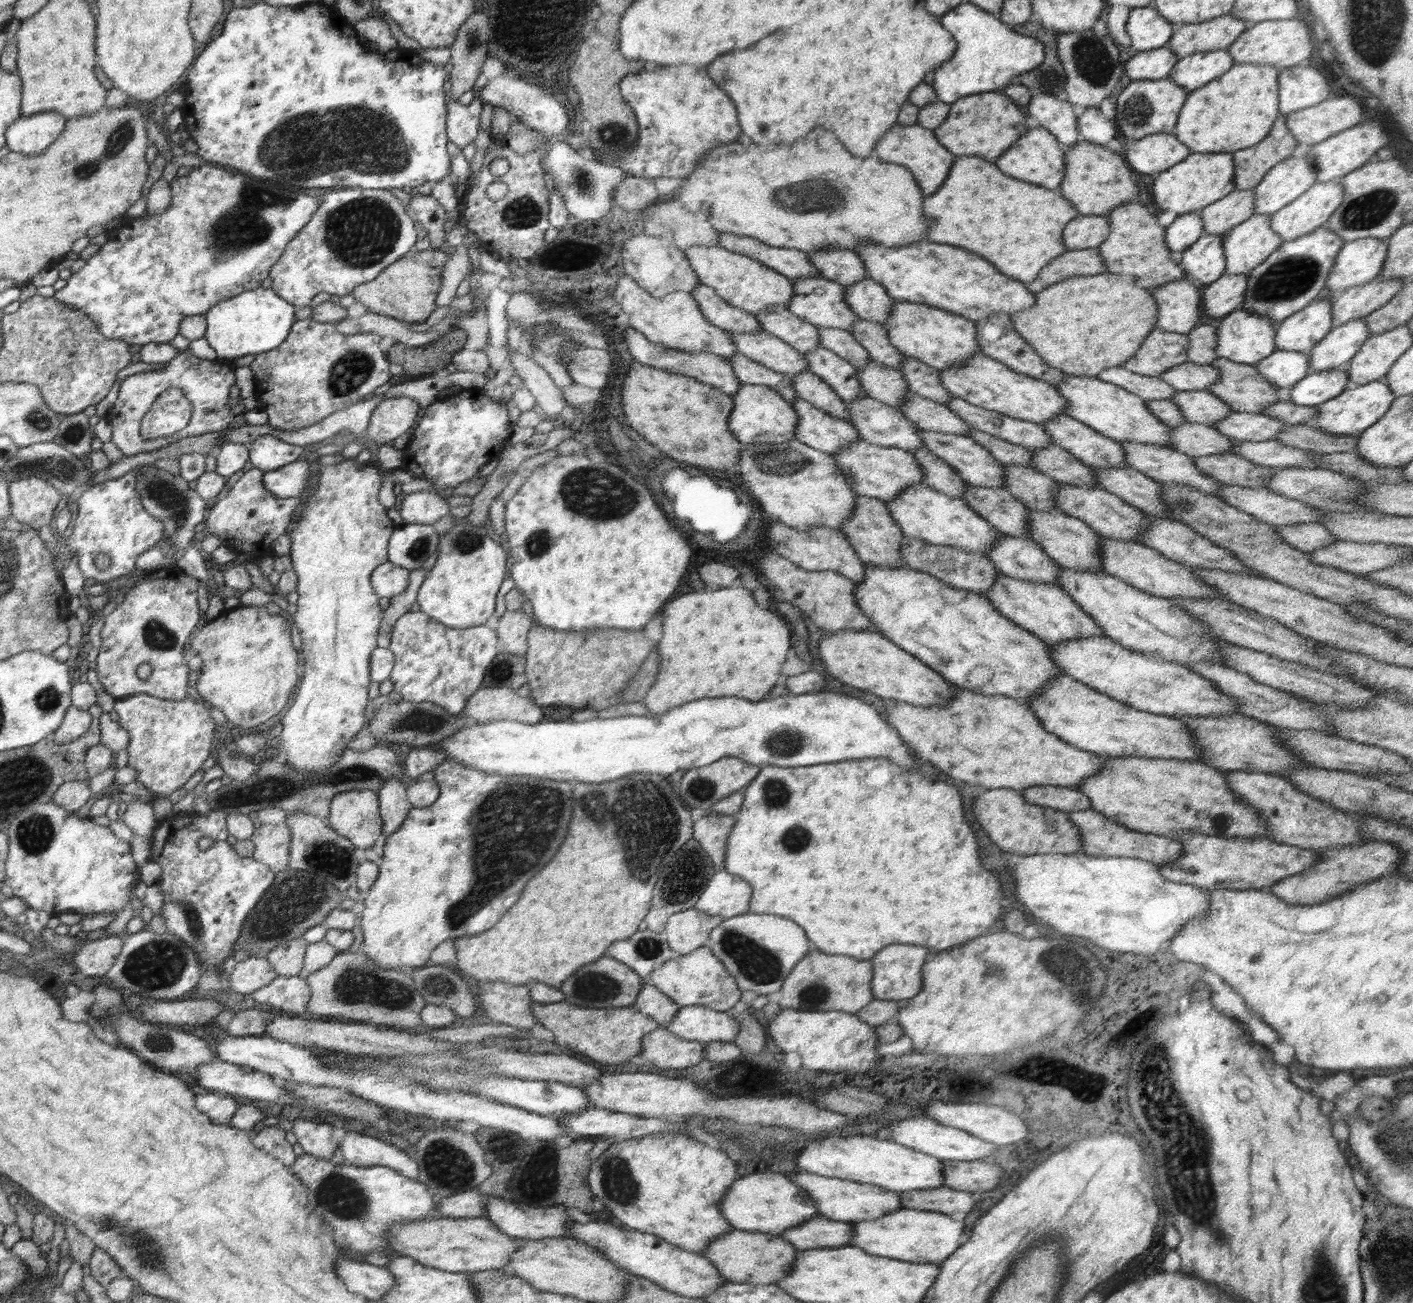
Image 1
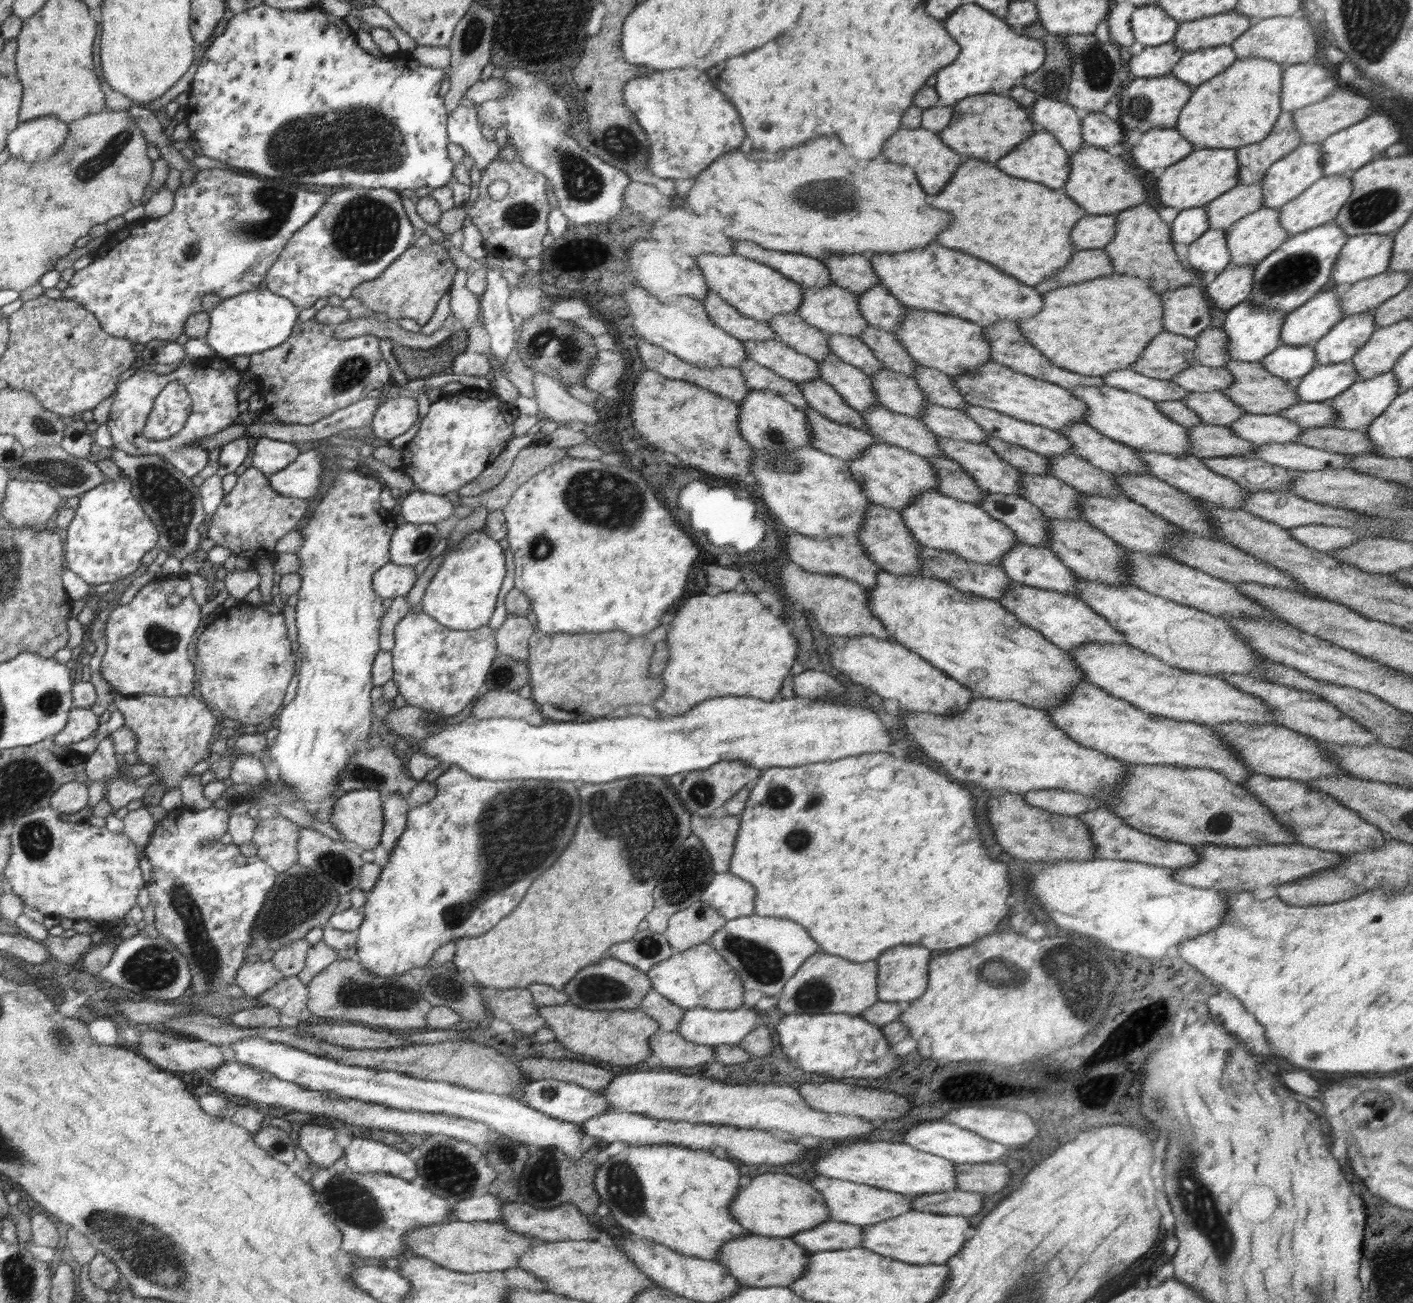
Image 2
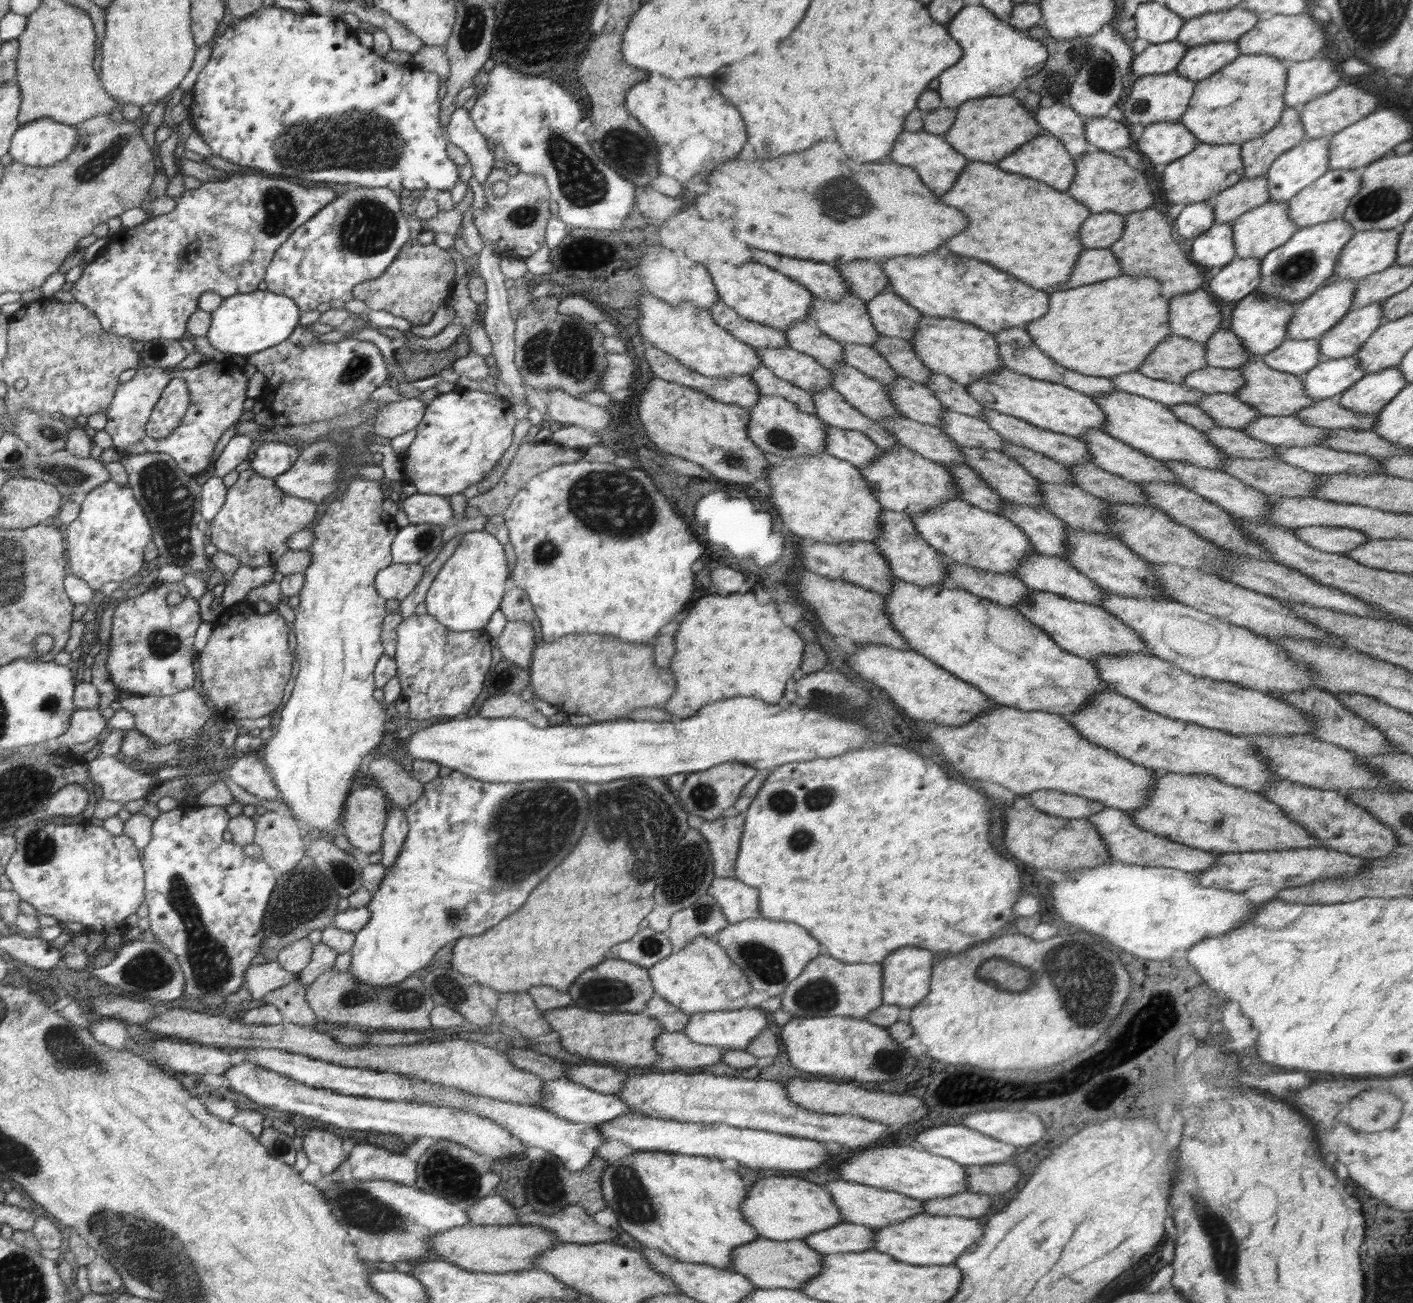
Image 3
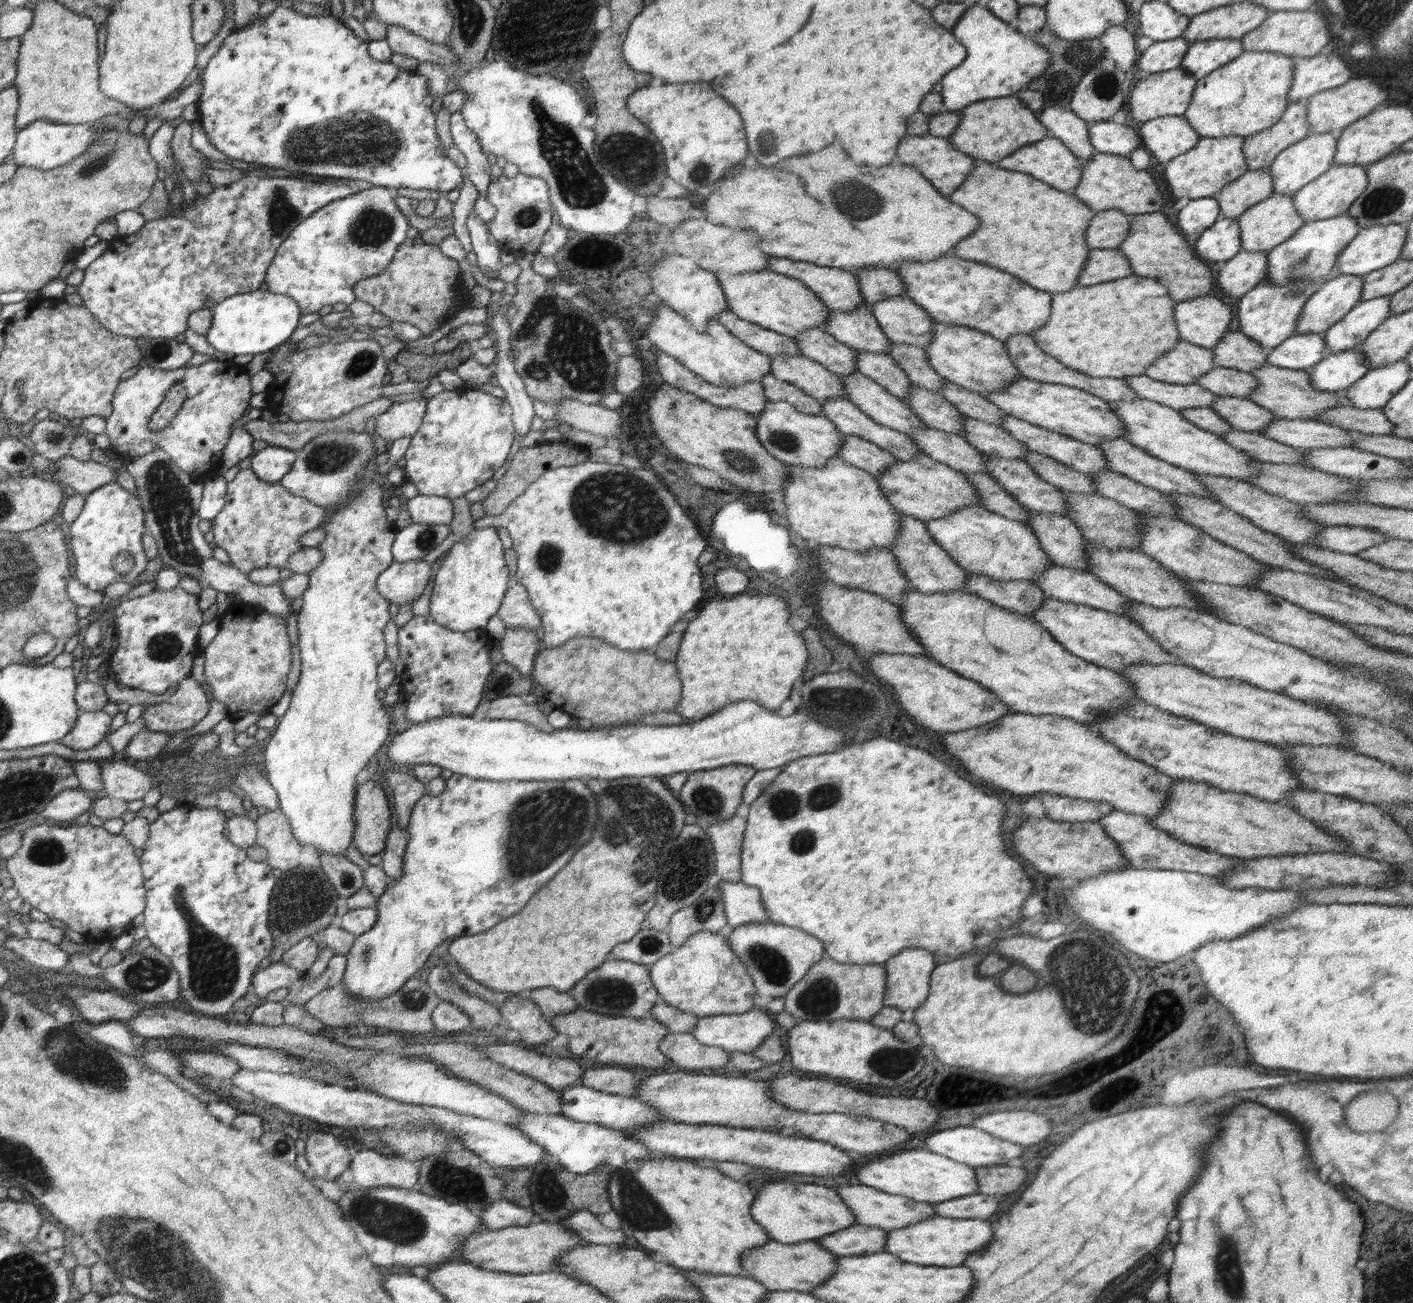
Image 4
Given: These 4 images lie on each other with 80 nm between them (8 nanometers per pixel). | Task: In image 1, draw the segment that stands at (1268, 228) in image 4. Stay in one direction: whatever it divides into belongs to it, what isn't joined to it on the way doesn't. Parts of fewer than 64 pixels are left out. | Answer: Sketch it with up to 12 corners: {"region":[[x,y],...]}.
{"region":[[1272,214],[1223,235],[1225,274],[1249,274],[1282,243]]}

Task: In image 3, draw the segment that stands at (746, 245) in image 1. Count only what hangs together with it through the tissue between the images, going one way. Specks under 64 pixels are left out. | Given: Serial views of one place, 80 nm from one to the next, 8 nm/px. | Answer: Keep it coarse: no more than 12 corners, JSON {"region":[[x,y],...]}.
{"region":[[766,252],[754,262],[799,281],[815,296],[851,293],[834,265]]}

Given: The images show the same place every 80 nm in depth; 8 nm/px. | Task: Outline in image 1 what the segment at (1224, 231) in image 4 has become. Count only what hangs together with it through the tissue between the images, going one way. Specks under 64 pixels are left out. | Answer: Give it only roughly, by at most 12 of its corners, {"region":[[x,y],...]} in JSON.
{"region":[[1223,235],[1182,253],[1184,278],[1212,284],[1225,272]]}

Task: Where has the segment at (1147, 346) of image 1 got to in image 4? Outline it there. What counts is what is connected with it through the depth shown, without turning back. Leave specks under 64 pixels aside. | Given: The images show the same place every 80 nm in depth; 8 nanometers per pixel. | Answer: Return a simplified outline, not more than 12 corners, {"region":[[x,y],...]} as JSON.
{"region":[[1180,340],[1145,374],[1194,383],[1216,367],[1212,349]]}

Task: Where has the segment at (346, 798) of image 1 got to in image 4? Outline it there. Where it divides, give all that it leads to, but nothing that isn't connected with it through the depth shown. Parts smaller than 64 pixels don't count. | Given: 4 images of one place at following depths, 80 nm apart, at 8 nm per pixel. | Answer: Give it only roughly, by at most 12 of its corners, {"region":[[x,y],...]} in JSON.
{"region":[[378,782],[355,794],[355,847],[378,854],[391,830]]}

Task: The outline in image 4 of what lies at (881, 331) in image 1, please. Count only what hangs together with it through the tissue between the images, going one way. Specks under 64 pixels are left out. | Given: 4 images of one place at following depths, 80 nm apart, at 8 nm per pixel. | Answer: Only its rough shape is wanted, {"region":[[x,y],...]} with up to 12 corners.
{"region":[[890,341],[890,358],[918,387],[941,392],[945,378],[925,348]]}

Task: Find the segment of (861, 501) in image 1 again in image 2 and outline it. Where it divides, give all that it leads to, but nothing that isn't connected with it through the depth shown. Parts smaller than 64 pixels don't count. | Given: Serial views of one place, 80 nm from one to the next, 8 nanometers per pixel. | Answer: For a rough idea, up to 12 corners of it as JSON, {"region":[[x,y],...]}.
{"region":[[870,503],[857,538],[872,563],[925,576],[898,510]]}

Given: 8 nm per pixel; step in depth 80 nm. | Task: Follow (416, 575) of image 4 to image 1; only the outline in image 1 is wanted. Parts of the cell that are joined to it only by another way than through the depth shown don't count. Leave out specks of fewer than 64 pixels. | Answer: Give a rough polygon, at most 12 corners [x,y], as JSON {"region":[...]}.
{"region":[[388,560],[371,576],[380,597],[392,599],[406,590],[410,573]]}

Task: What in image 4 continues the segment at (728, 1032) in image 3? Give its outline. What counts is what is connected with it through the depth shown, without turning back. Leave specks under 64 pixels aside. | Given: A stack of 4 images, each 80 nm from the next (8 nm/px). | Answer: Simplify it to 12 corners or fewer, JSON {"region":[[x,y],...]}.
{"region":[[763,1008],[699,1017],[706,1046],[753,1054],[772,1030]]}

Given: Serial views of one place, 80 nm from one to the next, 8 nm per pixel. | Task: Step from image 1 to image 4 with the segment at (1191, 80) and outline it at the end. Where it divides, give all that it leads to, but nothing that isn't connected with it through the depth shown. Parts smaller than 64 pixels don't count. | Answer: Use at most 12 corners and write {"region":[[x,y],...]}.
{"region":[[1238,38],[1190,44],[1179,68],[1199,81],[1243,52]]}

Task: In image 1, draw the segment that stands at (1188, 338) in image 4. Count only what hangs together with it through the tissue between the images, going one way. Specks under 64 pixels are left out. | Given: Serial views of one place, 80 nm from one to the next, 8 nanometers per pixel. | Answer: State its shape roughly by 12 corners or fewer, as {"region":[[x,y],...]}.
{"region":[[1186,278],[1150,289],[1155,328],[1187,335],[1203,315],[1199,285]]}

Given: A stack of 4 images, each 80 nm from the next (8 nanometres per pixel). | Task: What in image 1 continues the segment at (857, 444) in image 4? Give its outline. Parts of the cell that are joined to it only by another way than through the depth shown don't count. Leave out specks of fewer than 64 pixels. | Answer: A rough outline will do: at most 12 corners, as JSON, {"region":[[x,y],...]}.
{"region":[[803,398],[795,439],[834,454],[862,439],[848,420]]}

